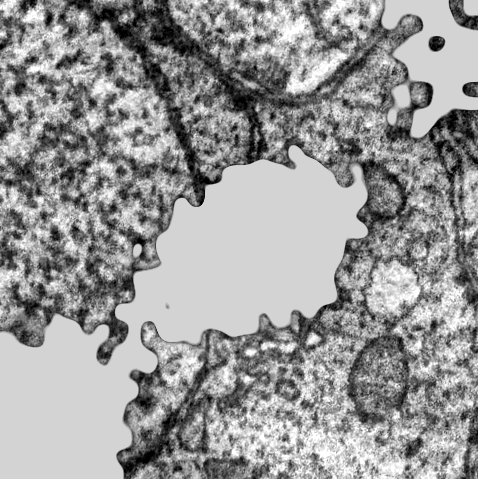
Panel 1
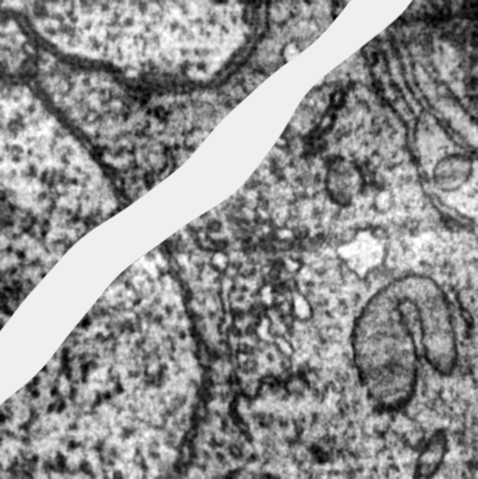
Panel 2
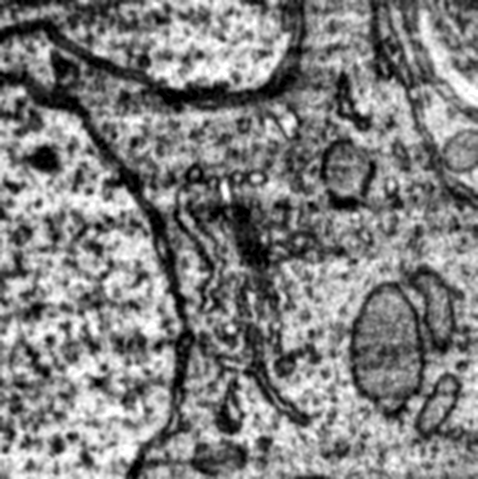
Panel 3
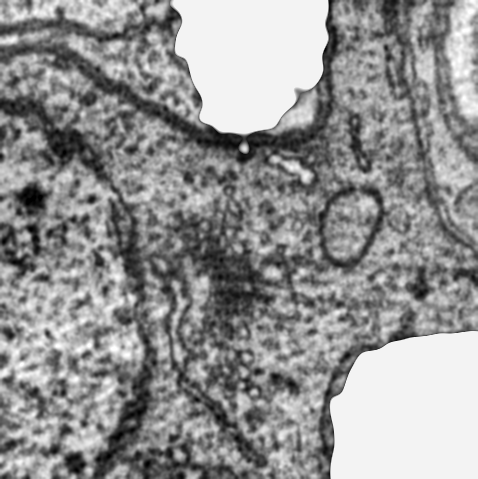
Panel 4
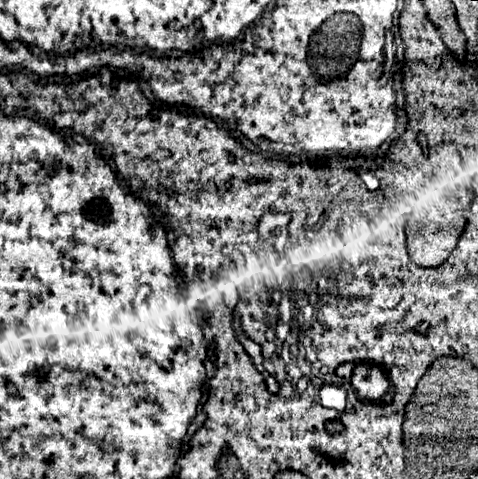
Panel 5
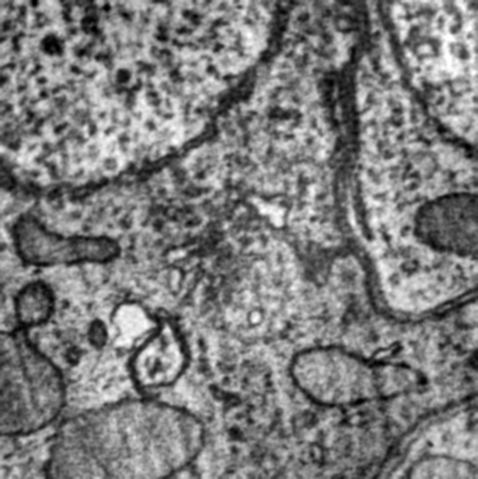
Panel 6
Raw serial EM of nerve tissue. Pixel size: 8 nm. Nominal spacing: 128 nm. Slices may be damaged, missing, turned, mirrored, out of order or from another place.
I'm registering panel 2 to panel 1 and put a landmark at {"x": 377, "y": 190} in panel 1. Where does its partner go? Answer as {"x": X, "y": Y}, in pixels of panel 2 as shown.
{"x": 334, "y": 170}

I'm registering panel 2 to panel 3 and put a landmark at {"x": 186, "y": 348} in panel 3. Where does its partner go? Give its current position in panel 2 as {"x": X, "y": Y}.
{"x": 188, "y": 370}

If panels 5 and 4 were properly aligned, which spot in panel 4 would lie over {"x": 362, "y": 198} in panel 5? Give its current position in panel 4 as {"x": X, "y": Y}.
{"x": 295, "y": 189}

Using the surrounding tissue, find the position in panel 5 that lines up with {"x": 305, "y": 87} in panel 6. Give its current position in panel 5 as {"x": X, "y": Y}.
{"x": 152, "y": 156}

